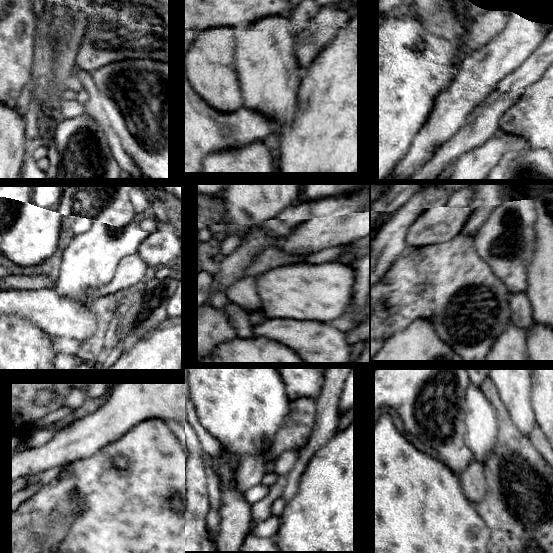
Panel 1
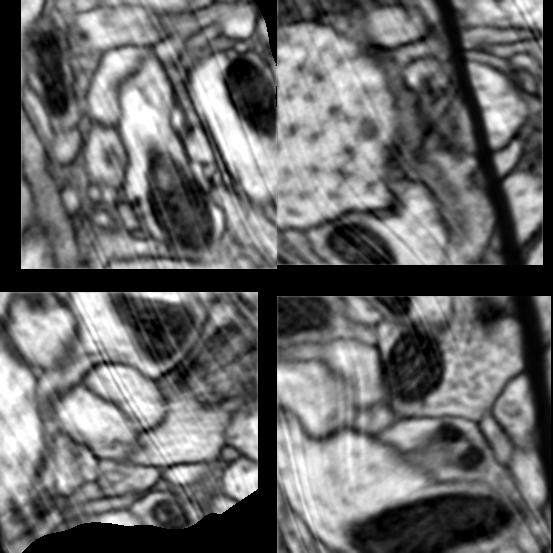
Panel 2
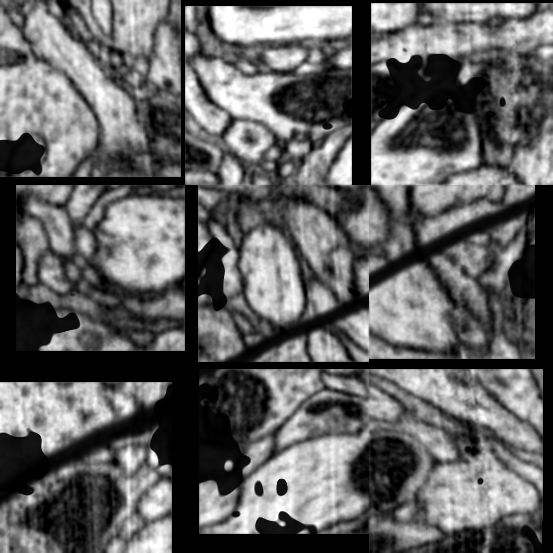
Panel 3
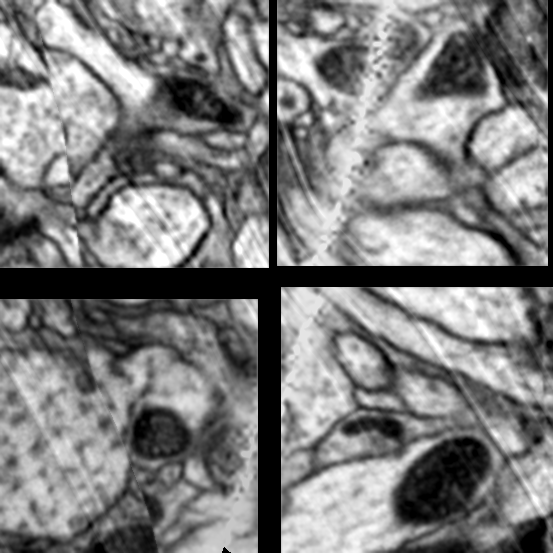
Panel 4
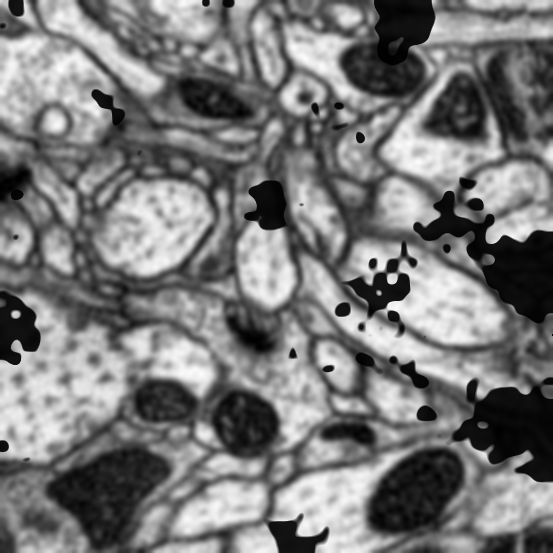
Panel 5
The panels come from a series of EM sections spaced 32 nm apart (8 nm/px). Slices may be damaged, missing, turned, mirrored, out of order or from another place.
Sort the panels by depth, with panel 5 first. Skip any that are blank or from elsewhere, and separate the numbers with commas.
5, 4, 3, 2, 1

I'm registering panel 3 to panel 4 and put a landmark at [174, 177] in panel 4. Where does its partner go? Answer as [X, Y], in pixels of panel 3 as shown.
[172, 190]

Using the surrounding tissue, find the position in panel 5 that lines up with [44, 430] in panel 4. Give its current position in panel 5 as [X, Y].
[29, 363]

